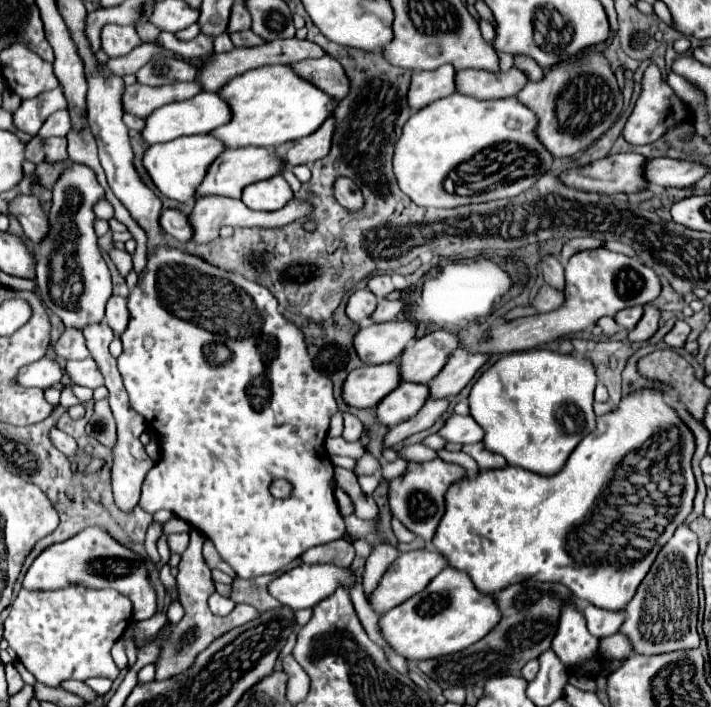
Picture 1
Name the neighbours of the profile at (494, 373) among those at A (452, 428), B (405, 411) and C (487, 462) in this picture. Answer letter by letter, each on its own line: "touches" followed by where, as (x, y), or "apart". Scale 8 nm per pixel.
A: touches (479, 425)
B: apart
C: touches (495, 452)

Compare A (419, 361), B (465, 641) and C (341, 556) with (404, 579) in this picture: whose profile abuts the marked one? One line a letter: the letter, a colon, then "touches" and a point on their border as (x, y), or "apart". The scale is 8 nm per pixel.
A: apart
B: touches (416, 592)
C: apart

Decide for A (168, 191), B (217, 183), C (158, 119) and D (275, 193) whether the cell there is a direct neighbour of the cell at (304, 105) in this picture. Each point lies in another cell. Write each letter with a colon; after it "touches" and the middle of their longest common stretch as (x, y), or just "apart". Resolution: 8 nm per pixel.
A: touches (217, 141)
B: touches (249, 146)
C: touches (229, 112)
D: apart

